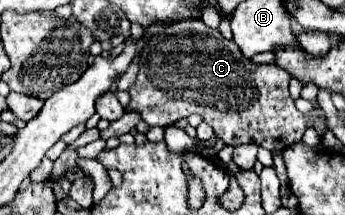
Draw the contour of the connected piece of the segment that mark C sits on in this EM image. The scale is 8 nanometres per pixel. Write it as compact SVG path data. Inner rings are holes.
M183 19L173 23L169 31L153 35L149 47L141 51L139 75L135 85L129 89L129 95L131 95L129 109L141 111L143 121L147 121L151 127L153 125L169 127L183 117L199 113L203 121L213 127L215 135L231 147L255 143L269 151L283 149L301 141L305 129L309 125L315 125L317 119L321 119L325 123L325 129L329 129L325 111L309 111L309 113L297 111L289 95L289 73L285 69L277 65L257 65L251 59L245 59L241 51L237 51L237 45L233 41L225 39L217 29L207 27L201 19Z

